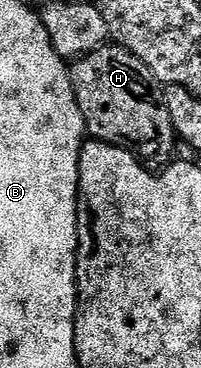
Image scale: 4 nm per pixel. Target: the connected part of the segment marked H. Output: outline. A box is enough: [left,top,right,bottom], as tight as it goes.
[69,44,176,168]

